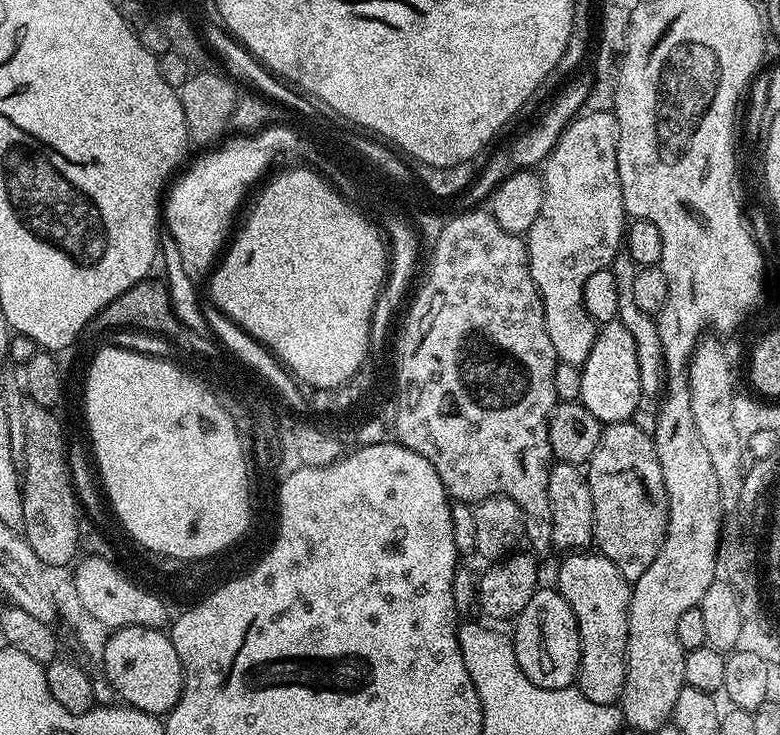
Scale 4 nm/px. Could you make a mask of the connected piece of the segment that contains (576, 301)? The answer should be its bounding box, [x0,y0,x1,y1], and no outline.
[526,111,626,366]

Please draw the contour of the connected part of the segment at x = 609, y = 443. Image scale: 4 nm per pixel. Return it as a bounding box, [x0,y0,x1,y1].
[586,422,668,582]

